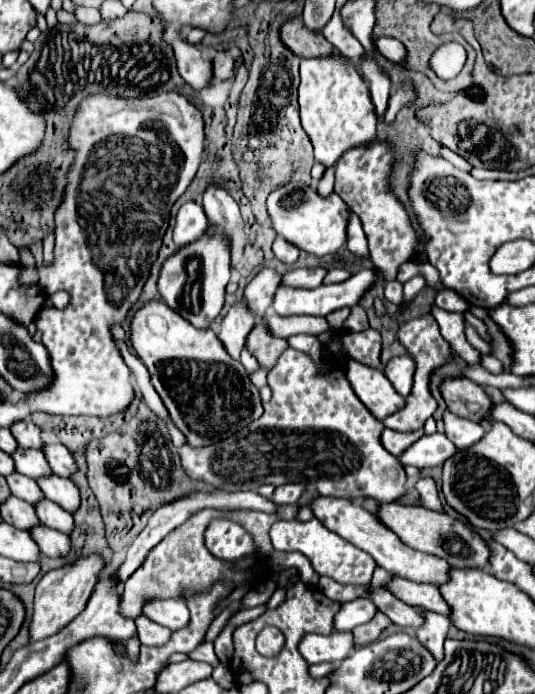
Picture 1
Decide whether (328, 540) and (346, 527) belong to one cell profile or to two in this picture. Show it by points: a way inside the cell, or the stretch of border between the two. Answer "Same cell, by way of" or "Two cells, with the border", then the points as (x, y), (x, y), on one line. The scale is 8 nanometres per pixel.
Two cells, with the border (315, 518), (320, 519), (331, 531), (335, 531), (335, 533), (338, 533), (349, 543), (353, 543), (359, 549), (369, 553), (375, 559), (378, 566)

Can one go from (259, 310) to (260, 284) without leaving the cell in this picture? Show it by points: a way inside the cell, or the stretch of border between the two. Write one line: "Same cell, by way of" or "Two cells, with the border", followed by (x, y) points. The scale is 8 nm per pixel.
Same cell, by way of (260, 297)

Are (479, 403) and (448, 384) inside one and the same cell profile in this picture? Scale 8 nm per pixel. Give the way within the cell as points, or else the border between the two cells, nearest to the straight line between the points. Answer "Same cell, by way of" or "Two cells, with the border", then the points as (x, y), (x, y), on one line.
Same cell, by way of (466, 395)

